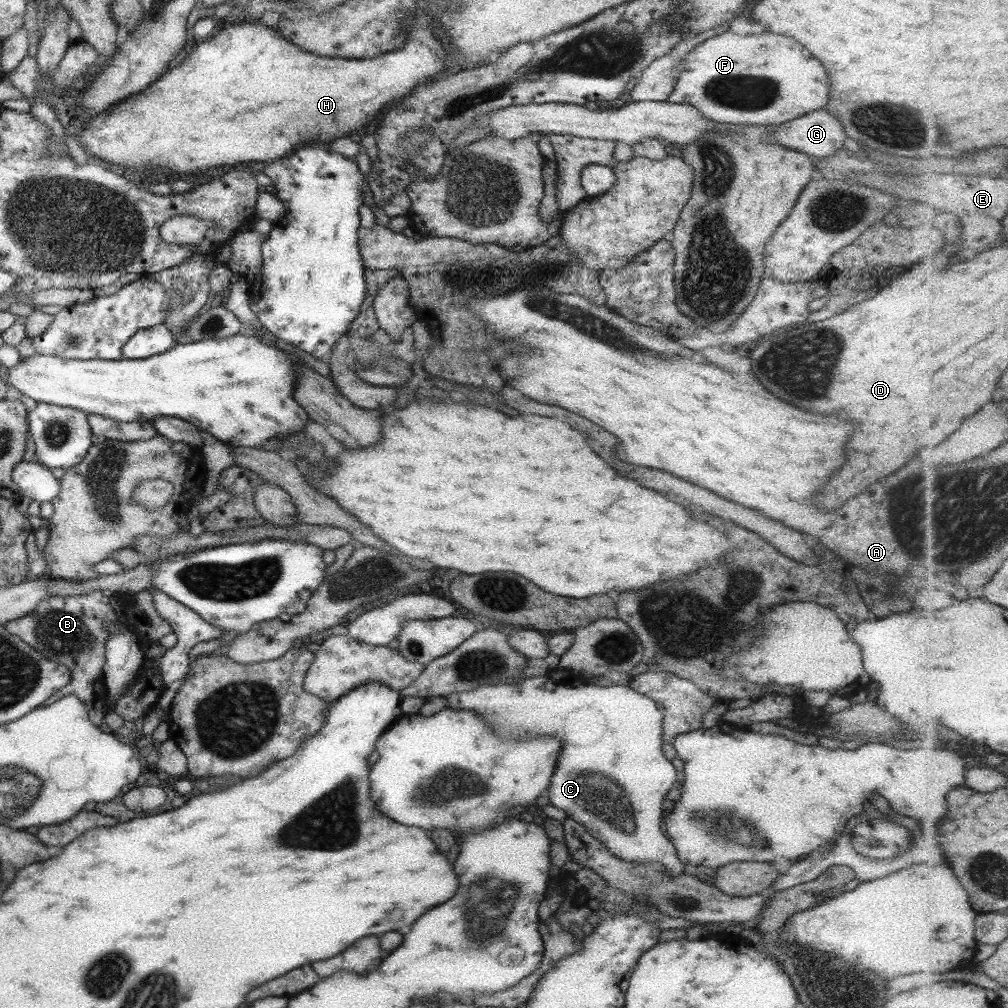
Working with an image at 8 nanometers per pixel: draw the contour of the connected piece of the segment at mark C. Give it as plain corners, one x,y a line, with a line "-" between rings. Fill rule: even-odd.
551,674
533,676
533,678
522,678
521,680
516,681
515,678
511,678
509,682
499,682
499,684
483,684
479,688
473,688
469,692
451,692
447,696
441,696
446,699
449,704
445,708
469,708
469,710
475,710
479,716
483,716
489,724
495,726
495,732
499,732
501,736
507,736
507,738
533,738
533,736
555,736
559,738
561,742
561,752
559,752
559,758
555,760
555,770
551,774
549,779
549,786
547,786
547,792
549,796
549,804
562,810
567,818
577,822
586,832
595,838
597,842
600,842
615,856
615,859
619,861
630,863
631,865
643,865
646,863
654,863
659,867
662,867
663,874
667,878
675,878
684,874
686,871
689,871
687,866
683,862
680,862
680,859
676,855
676,850
671,844
671,841
659,830
659,824
661,818
661,802
665,798
665,794
673,788
673,782
675,780
675,768
671,765
671,762
663,756
661,750
662,742
662,718
663,714
660,710
660,707
653,702
650,698
631,690
628,685
625,686
601,686
594,684
570,686
562,682
561,677
554,678

